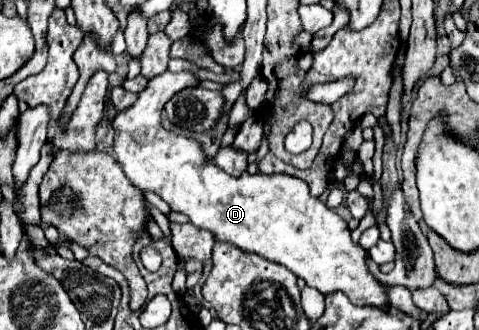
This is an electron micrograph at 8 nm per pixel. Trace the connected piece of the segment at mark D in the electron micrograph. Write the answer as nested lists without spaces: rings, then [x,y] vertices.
[[[185,70],[185,72],[163,72],[149,80],[145,90],[139,94],[135,106],[131,106],[127,112],[119,112],[113,120],[115,130],[115,160],[121,164],[125,176],[131,180],[133,186],[141,190],[151,190],[159,194],[175,212],[183,212],[191,218],[191,222],[197,228],[205,228],[215,234],[215,240],[219,242],[231,242],[237,244],[245,252],[255,252],[263,256],[265,260],[283,264],[289,268],[295,276],[303,278],[307,286],[317,288],[321,294],[333,294],[343,292],[349,296],[351,302],[357,306],[377,306],[381,310],[389,310],[389,296],[387,288],[369,272],[367,268],[367,252],[361,244],[351,240],[351,232],[347,228],[347,222],[329,210],[319,198],[313,198],[309,194],[307,182],[287,176],[287,174],[249,174],[243,172],[243,176],[233,178],[219,170],[217,166],[209,164],[205,160],[203,148],[199,142],[179,136],[171,130],[165,130],[161,126],[161,110],[169,102],[171,96],[181,92],[183,88],[193,88],[201,80]]]

